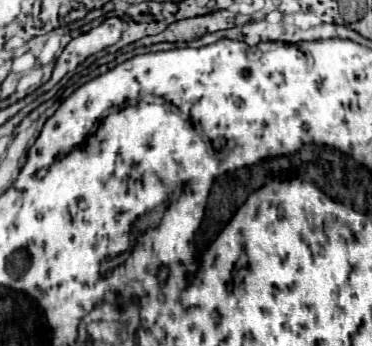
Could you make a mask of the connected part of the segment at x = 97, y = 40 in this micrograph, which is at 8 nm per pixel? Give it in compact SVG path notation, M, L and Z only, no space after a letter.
M109 17L101 25L93 27L91 31L75 37L65 47L65 51L61 53L61 57L57 59L53 75L51 75L51 81L49 81L49 87L57 85L65 73L73 71L89 55L99 53L101 49L115 45L121 39L121 33L123 33L123 21L119 17Z

